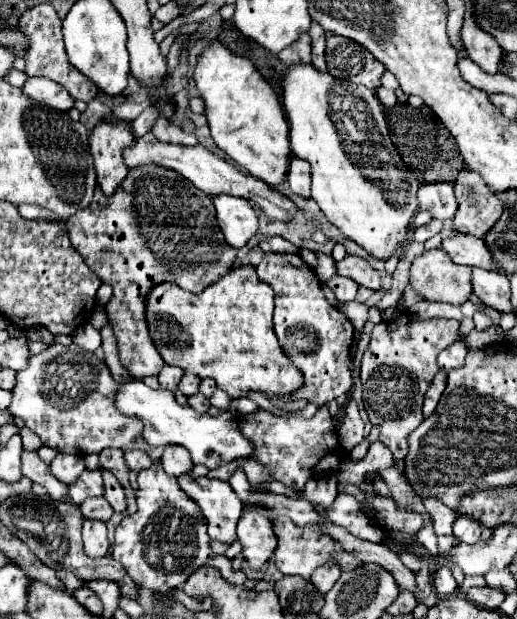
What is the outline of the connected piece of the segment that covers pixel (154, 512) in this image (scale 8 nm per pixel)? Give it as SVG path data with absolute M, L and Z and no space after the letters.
M152 464L138 472L138 512L126 516L116 528L116 542L112 558L124 566L128 576L136 586L168 594L188 580L196 568L208 566L222 574L222 578L234 586L244 586L244 572L234 572L226 556L214 556L208 546L206 520L200 518L198 506L188 498L188 494L178 486L174 476L168 476L160 464Z

